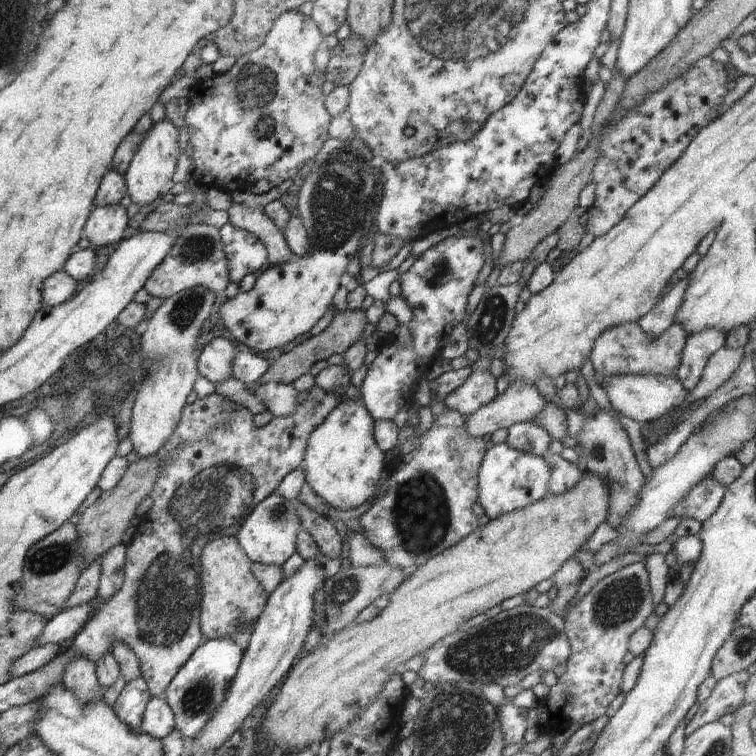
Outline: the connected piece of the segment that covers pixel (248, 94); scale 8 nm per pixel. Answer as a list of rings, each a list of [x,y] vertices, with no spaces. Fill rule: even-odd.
[[[299,11],[284,12],[272,26],[270,32],[266,36],[266,41],[263,46],[257,50],[247,53],[246,55],[237,58],[236,63],[228,72],[224,74],[214,75],[208,80],[200,80],[188,92],[188,110],[184,115],[184,122],[188,129],[188,144],[192,146],[192,162],[194,166],[193,177],[196,182],[205,188],[219,188],[226,193],[232,193],[234,190],[250,191],[252,187],[260,180],[267,180],[272,187],[280,186],[289,178],[297,176],[298,172],[307,164],[312,164],[317,157],[317,153],[322,148],[322,144],[331,138],[328,132],[331,117],[324,106],[326,95],[323,93],[322,87],[326,81],[326,72],[318,71],[314,65],[314,55],[320,44],[325,41],[324,34],[320,32],[320,28],[316,26],[316,22],[309,16],[304,16]]]

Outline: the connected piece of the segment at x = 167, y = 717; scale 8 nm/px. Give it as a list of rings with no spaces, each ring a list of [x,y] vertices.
[[[151,696],[140,724],[142,732],[162,741],[175,730],[175,717],[162,697]]]

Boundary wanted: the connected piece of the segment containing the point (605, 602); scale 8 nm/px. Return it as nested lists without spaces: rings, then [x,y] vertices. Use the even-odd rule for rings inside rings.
[[[643,562],[630,564],[606,578],[602,578],[581,602],[578,602],[568,614],[564,624],[565,636],[570,644],[572,654],[566,664],[566,672],[558,678],[558,682],[550,687],[548,696],[536,702],[532,708],[526,707],[526,724],[538,726],[540,733],[560,733],[567,728],[583,727],[594,722],[597,718],[606,715],[608,707],[621,692],[623,673],[627,667],[624,664],[624,655],[629,651],[629,639],[638,628],[645,626],[652,614],[652,590],[648,570]]]

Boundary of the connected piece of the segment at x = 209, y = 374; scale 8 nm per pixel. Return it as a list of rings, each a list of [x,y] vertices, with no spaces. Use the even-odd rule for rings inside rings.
[[[213,338],[208,343],[202,343],[197,357],[199,375],[212,384],[226,380],[232,374],[232,360],[237,350],[230,340],[224,338]]]

